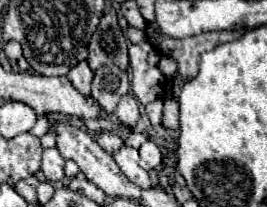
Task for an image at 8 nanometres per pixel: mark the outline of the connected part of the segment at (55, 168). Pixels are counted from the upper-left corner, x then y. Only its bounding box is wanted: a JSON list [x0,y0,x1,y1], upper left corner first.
[40,147,64,181]

